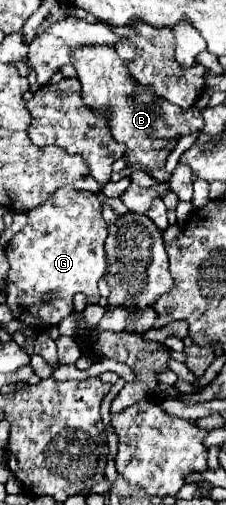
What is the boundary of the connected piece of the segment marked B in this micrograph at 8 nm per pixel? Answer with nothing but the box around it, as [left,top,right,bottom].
[73,45,203,171]

